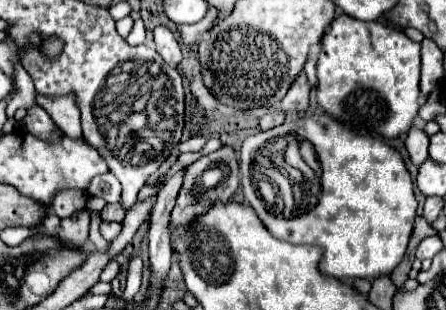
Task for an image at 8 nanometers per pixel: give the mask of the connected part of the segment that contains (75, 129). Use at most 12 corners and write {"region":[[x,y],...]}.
{"region":[[36,95],[61,130],[83,140],[79,108],[73,96],[49,98]]}

